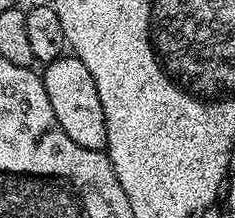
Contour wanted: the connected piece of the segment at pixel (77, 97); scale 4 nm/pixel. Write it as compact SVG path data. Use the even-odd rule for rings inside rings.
M65 54L43 65L42 79L46 86L46 98L50 98L50 107L58 118L58 126L62 126L62 130L86 150L98 152L107 149L106 114L102 114L102 98L98 98L98 86L94 86L90 70L82 66L77 56Z

